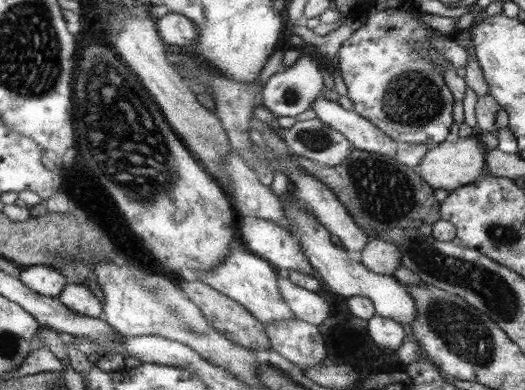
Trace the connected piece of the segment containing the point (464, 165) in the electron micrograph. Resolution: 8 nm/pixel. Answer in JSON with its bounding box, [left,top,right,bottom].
[416,135,484,191]

